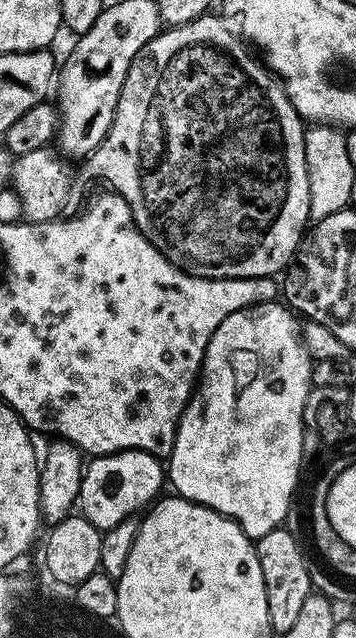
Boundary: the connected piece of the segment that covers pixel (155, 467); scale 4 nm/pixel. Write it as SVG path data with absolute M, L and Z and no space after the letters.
M143 450L100 454L85 463L76 506L81 517L105 532L145 511L163 493L162 482L164 486L164 466L155 454Z

